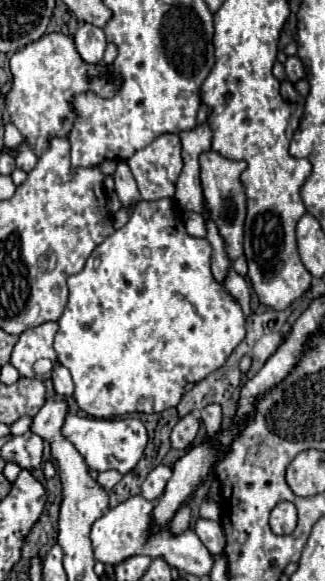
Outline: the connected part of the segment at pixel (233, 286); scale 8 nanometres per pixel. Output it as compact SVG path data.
M233 261L230 263L223 286L225 286L225 288L231 292L231 296L241 304L243 314L247 317L249 316L249 312L251 312L250 302L252 289L247 279L235 272L232 264Z

